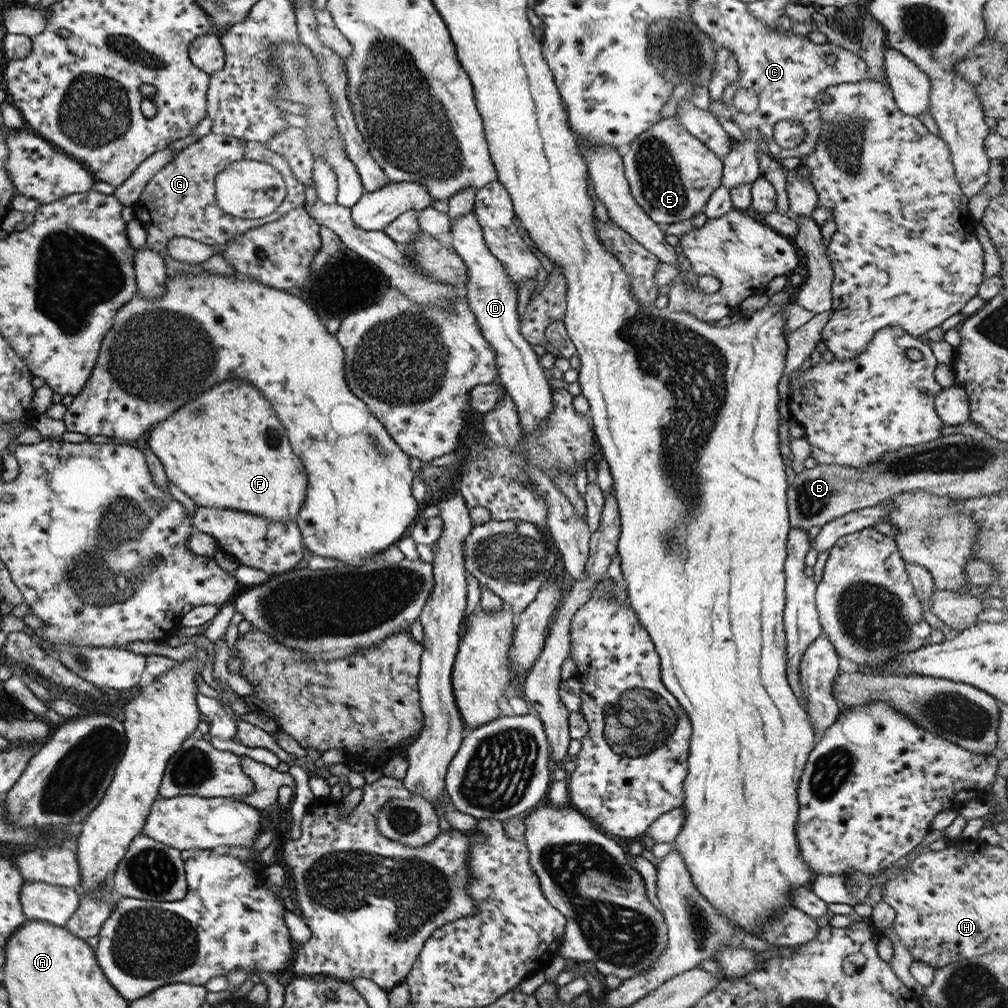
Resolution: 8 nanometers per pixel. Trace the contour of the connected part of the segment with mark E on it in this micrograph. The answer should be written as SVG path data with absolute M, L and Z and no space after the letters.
M673 117L659 119L621 152L623 172L635 203L657 226L681 222L701 212L721 183L722 159L689 134Z

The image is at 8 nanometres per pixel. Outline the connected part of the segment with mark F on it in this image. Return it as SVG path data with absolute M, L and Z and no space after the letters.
M225 380L213 386L195 400L174 410L148 433L148 449L161 462L167 480L193 500L196 506L228 508L281 522L296 518L306 493L305 469L289 448L283 426L273 416L271 406L249 382Z

